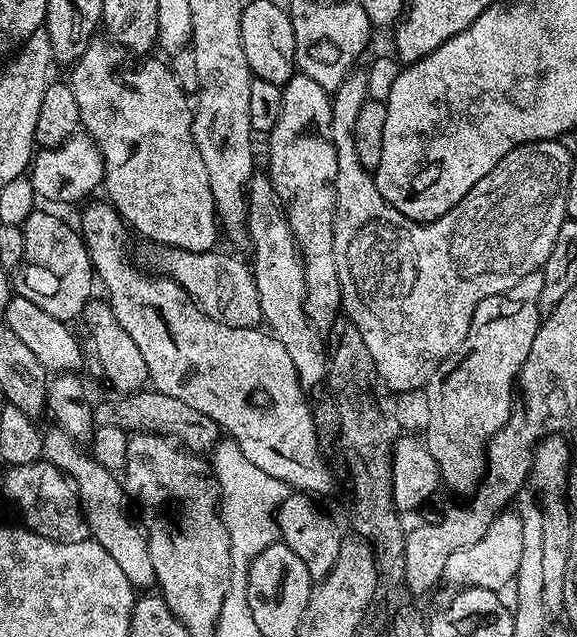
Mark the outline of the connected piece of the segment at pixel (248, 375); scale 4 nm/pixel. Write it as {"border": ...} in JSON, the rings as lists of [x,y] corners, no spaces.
{"border":[[[89,200],[81,208],[85,209],[80,213],[78,232],[88,249],[95,276],[108,292],[106,300],[114,311],[114,319],[122,323],[138,351],[142,351],[142,359],[146,359],[148,379],[154,389],[162,395],[182,399],[187,406],[208,415],[231,440],[238,443],[242,455],[246,455],[254,467],[266,471],[266,475],[274,475],[274,479],[282,479],[282,483],[293,490],[309,495],[330,492],[332,473],[323,455],[316,450],[316,421],[308,410],[308,401],[304,398],[307,397],[306,390],[300,385],[290,351],[286,351],[279,339],[263,328],[226,327],[226,323],[218,323],[218,319],[210,319],[206,311],[197,307],[191,295],[170,278],[139,273],[132,266],[132,257],[124,246],[130,233],[119,211],[107,200],[96,200]]]}

